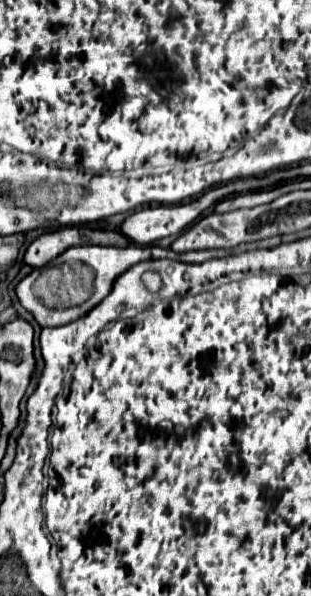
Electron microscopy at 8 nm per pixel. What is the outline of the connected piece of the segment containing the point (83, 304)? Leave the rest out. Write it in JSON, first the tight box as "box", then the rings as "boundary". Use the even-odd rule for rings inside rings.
{"box":[17,244,175,326],"boundary":[[[129,244],[127,248],[115,246],[73,246],[49,264],[35,268],[27,278],[17,284],[17,296],[23,308],[27,308],[41,326],[61,326],[69,324],[95,308],[113,288],[117,276],[129,270],[133,264],[139,264],[147,258],[175,258],[173,250],[163,250],[159,246],[137,246]]]}

